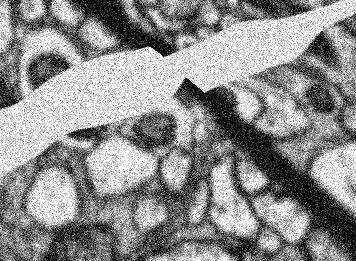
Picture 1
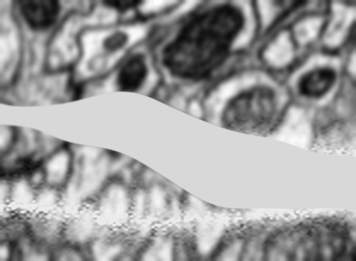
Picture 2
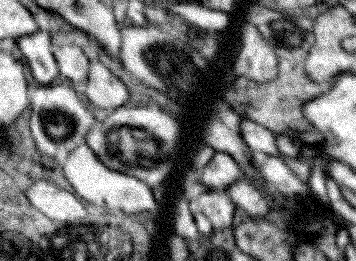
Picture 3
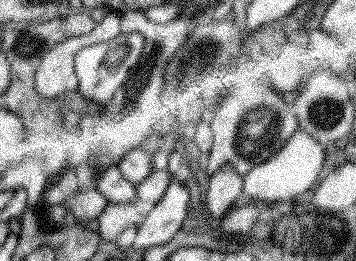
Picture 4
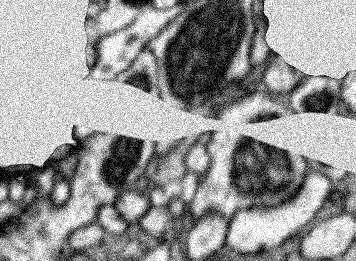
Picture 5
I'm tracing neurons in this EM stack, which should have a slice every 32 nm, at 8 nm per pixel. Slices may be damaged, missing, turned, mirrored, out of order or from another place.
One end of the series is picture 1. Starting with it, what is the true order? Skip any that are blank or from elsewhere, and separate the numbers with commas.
1, 4, 3, 2, 5

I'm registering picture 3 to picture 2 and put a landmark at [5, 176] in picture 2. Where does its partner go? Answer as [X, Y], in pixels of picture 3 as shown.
[323, 149]

